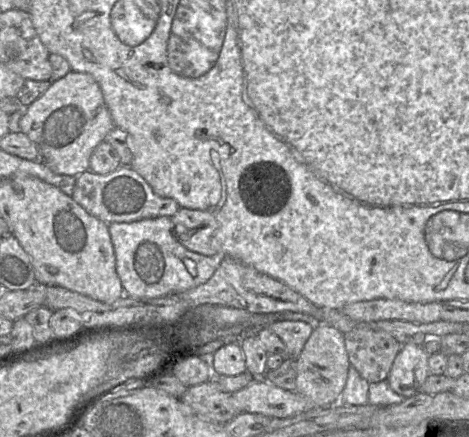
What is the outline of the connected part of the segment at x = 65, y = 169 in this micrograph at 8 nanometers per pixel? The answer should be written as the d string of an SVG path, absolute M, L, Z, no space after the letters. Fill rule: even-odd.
M71 70L51 83L45 93L24 109L20 131L33 141L40 159L56 174L78 176L89 170L94 148L115 127L99 84L88 73Z

